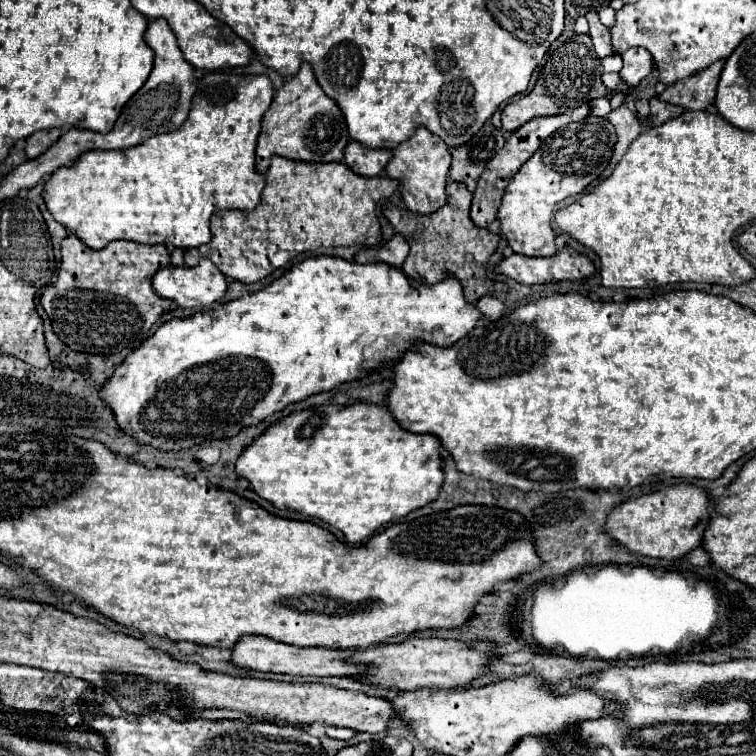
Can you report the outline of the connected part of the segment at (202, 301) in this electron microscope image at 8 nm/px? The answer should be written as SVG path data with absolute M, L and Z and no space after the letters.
M206 258L198 266L166 266L156 272L152 288L162 298L170 298L184 308L210 306L224 298L228 282L226 276Z

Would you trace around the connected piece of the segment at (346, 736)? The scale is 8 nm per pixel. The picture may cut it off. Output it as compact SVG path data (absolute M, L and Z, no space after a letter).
M326 726L326 736L336 738L336 740L350 740L354 736L354 730L338 728L338 726Z

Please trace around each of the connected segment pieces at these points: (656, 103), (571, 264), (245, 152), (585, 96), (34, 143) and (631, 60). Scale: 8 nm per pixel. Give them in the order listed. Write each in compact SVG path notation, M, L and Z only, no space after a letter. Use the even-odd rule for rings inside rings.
M650 98L650 122L652 122L654 126L664 124L666 120L680 116L682 112L684 112L682 106L674 106L674 104L662 102L660 98Z
M564 248L550 258L530 258L522 254L510 254L494 272L504 274L520 284L548 284L558 280L584 280L594 274L594 264L580 252Z
M210 72L206 74L200 84L198 90L194 94L194 104L190 108L188 120L174 132L168 134L158 134L150 140L146 140L140 146L134 148L126 148L126 150L92 150L88 154L82 154L72 166L62 166L58 168L46 182L46 190L42 190L46 208L50 210L50 214L54 216L56 222L60 222L68 232L76 234L88 248L94 250L102 250L108 242L114 240L132 240L132 242L140 242L140 244L172 244L176 248L198 248L206 242L210 242L212 232L210 232L210 216L212 216L212 206L214 208L236 208L236 210L254 210L260 200L262 200L262 190L266 186L266 178L262 174L258 174L256 170L256 138L260 132L260 120L264 116L264 112L270 108L270 102L274 98L274 88L268 76L240 76L240 74L228 74L228 72Z
M566 22L564 32L554 40L554 44L548 48L548 52L544 56L544 64L540 68L534 90L530 94L526 94L522 100L510 102L502 108L502 126L512 132L532 118L568 112L586 100L594 100L594 98L602 98L602 96L612 98L616 92L610 92L602 82L598 82L598 80L602 80L602 78L598 78L598 76L602 76L602 74L598 74L598 66L602 66L602 62L594 52L592 38L588 34L576 34L572 30L572 22L570 24ZM520 106L526 114L518 114Z
M50 128L50 130L38 130L38 132L34 132L26 140L26 156L28 158L40 156L44 150L48 150L60 138L60 134L62 134L60 128Z
M630 48L622 54L622 60L624 68L620 70L620 76L628 86L640 84L640 80L644 80L654 68L654 58L646 48Z

